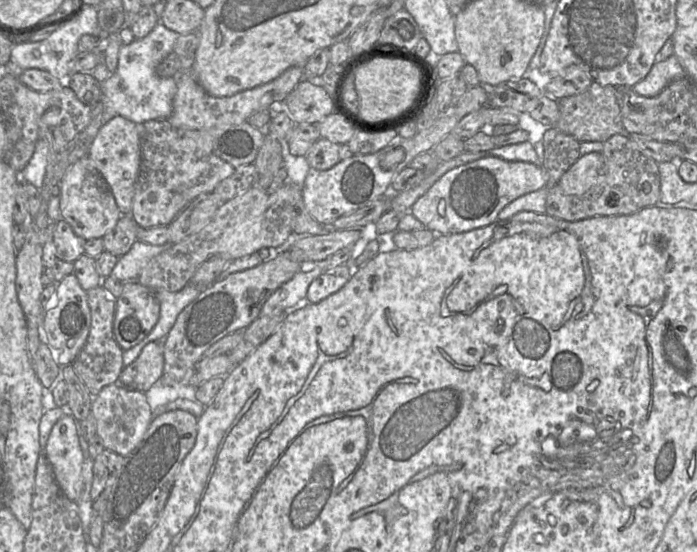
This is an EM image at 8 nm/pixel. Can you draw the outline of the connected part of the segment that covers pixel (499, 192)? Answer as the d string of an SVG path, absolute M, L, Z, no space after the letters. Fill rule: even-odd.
M484 157L456 167L445 173L411 207L412 213L425 228L436 235L465 233L497 221L499 212L518 197L547 186L547 175L541 166L525 161L508 161L498 157Z

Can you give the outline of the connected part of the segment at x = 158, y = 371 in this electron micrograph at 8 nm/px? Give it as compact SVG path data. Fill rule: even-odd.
M153 341L142 349L130 365L122 369L118 384L145 393L162 377L163 369L163 344Z

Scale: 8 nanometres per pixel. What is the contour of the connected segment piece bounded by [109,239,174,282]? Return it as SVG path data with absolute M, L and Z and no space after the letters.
M137 239L130 250L118 258L109 276L121 282L137 281L139 274L149 261L172 244L174 243L151 245Z

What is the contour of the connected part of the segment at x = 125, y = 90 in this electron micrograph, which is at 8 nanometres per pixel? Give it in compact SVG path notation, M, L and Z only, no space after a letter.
M158 22L145 37L121 46L116 71L101 83L102 125L115 116L123 116L136 124L155 119L168 119L177 91L176 77L159 77L156 74L156 67L173 51L178 36Z

